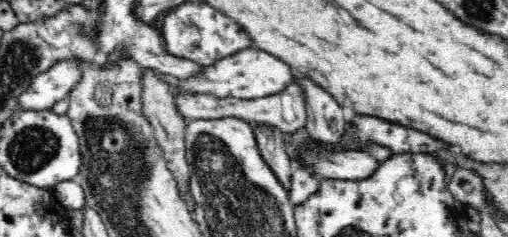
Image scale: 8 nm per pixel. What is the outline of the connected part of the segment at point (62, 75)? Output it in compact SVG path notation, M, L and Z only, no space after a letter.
M73 56L56 61L49 69L38 73L31 81L29 89L19 95L21 109L49 110L73 91L73 87L83 79L80 57Z

